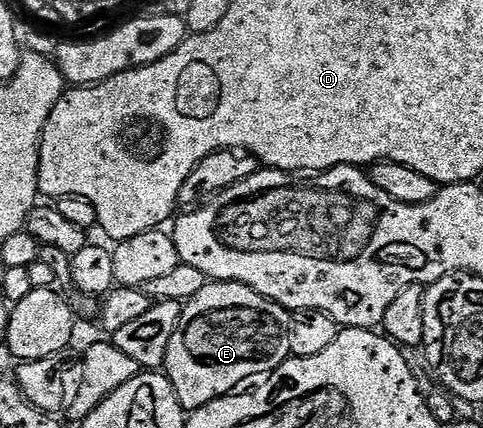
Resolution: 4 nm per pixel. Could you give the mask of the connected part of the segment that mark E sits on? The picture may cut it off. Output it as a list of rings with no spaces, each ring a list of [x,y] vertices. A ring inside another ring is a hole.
[[[208,281],[207,286],[201,288],[201,292],[197,292],[197,296],[193,296],[184,305],[177,332],[173,332],[173,340],[169,340],[165,373],[184,411],[200,410],[205,404],[238,391],[242,382],[266,376],[287,361],[291,357],[292,317],[292,311],[261,296],[245,284]]]

